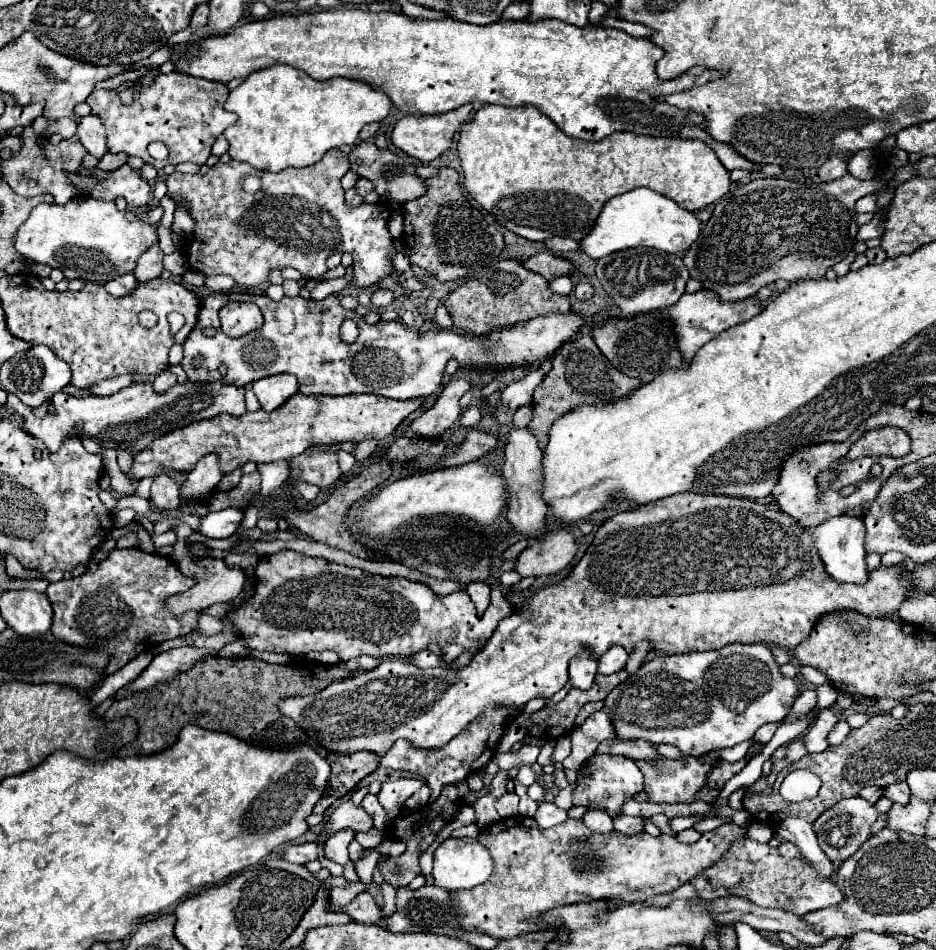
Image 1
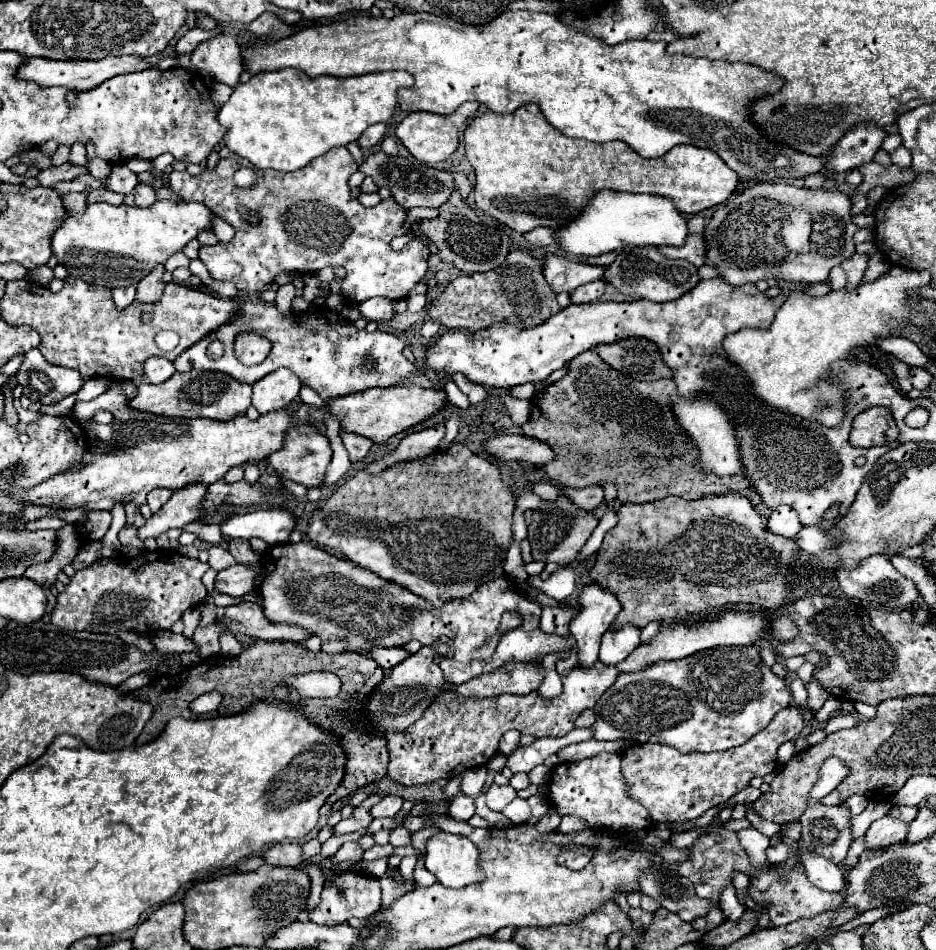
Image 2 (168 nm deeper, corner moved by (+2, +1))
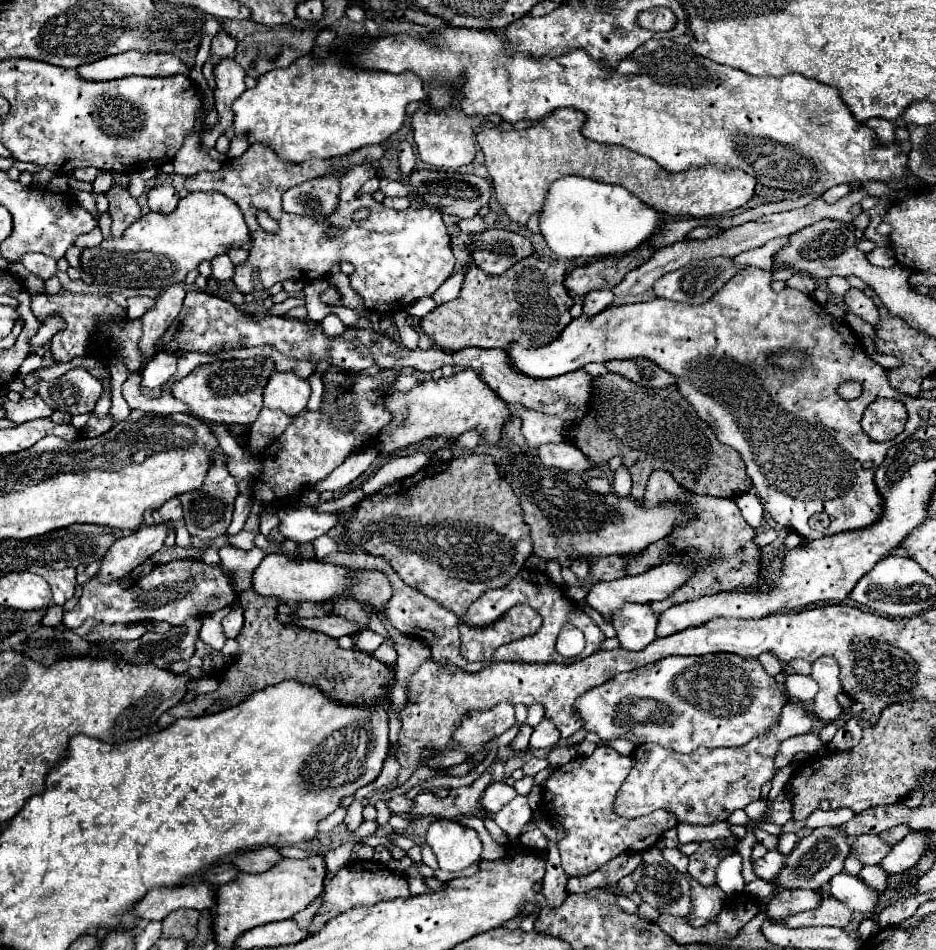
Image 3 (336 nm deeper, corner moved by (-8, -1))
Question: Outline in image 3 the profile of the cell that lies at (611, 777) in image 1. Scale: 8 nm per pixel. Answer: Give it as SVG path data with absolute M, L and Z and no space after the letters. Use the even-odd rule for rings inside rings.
M601 746L591 756L577 756L569 764L555 768L543 784L541 810L549 816L549 822L559 824L565 830L565 838L559 840L557 846L567 876L581 876L599 870L623 852L643 852L657 844L667 830L677 826L677 818L667 810L657 810L633 820L613 814L613 798L629 770L631 756L623 756L609 746Z

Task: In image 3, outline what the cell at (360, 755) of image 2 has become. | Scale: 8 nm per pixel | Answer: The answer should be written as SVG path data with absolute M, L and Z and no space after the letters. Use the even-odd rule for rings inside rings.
M245 590L239 594L239 602L245 610L245 624L243 630L237 634L239 654L237 658L233 658L235 662L229 664L229 668L225 670L225 678L219 682L219 688L211 694L199 694L189 704L173 706L159 718L157 722L159 728L165 728L179 718L193 718L193 716L205 716L209 712L217 712L223 708L219 706L219 700L229 700L229 706L235 706L257 690L293 678L305 684L329 686L329 696L341 702L375 704L387 700L385 686L391 682L393 676L389 666L385 666L383 662L371 658L367 652L361 650L339 648L337 640L323 632L313 632L307 628L299 628L295 624L279 622L277 598L265 598L255 590Z

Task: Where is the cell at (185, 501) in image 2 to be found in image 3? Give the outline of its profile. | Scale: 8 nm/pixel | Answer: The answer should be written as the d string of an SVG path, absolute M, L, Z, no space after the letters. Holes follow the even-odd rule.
M169 522L157 524L153 528L141 526L131 536L119 538L109 548L109 554L105 554L105 558L101 560L97 580L101 584L109 584L109 582L119 582L121 578L129 576L139 564L143 564L149 556L161 550L163 540L171 528L173 526L169 526Z

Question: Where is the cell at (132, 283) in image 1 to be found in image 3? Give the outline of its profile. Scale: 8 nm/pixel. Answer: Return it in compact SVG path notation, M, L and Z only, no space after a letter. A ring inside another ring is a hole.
M135 296L135 298L127 298L127 304L129 304L129 310L127 310L129 320L137 320L137 318L141 318L147 310L153 308L153 298Z

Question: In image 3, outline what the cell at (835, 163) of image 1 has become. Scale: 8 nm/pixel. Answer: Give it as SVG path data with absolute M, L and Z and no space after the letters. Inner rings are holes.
M869 118L865 122L871 130L875 130L879 142L895 142L895 126L889 122L889 120L883 120L883 118Z

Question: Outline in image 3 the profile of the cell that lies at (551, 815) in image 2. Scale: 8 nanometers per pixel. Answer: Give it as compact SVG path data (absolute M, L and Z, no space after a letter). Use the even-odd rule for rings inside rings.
M549 842L549 850L547 850L547 872L543 876L543 896L545 897L546 907L557 908L565 902L567 898L567 874L561 868L561 860L559 860L559 850L555 842Z

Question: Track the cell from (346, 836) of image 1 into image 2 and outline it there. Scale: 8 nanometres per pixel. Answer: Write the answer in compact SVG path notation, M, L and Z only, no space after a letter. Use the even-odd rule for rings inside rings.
M373 794L373 796L369 796L365 802L361 802L349 818L341 820L341 822L333 828L333 836L343 836L343 834L357 832L357 830L365 830L365 826L371 824L369 808L375 806L377 802L379 802L379 796L377 796L377 794Z

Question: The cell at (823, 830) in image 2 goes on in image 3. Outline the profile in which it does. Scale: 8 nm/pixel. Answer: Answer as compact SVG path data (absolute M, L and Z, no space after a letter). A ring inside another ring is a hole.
M817 828L811 836L803 838L797 848L787 856L783 870L775 878L775 886L779 892L791 888L811 888L819 890L825 886L835 874L843 870L843 862L849 856L849 840L837 828Z

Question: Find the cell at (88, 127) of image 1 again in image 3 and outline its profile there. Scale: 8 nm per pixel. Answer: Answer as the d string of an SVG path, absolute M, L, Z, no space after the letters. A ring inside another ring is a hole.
M111 186L111 190L107 192L109 198L109 212L113 218L113 226L111 226L111 234L121 238L123 232L141 218L141 206L137 204L135 198L131 198L131 194L127 190L121 190L119 186Z

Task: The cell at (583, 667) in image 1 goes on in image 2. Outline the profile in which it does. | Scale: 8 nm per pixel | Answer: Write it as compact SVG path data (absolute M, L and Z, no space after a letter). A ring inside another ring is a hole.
M589 584L581 590L579 604L581 612L575 616L569 630L577 642L577 666L585 670L597 662L601 636L619 614L621 604L615 600L615 596L601 590L597 584Z

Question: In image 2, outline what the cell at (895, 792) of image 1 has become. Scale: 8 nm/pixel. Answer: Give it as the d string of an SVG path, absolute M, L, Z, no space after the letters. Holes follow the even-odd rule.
M895 804L895 806L891 808L891 816L899 816L901 820L911 822L911 820L917 816L917 808L915 808L915 806L901 806L901 804Z

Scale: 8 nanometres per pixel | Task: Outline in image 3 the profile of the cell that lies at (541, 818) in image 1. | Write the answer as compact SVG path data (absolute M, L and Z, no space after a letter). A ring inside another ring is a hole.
M515 796L495 814L495 822L507 832L509 840L517 840L517 836L521 836L521 828L531 820L531 814L527 798Z

